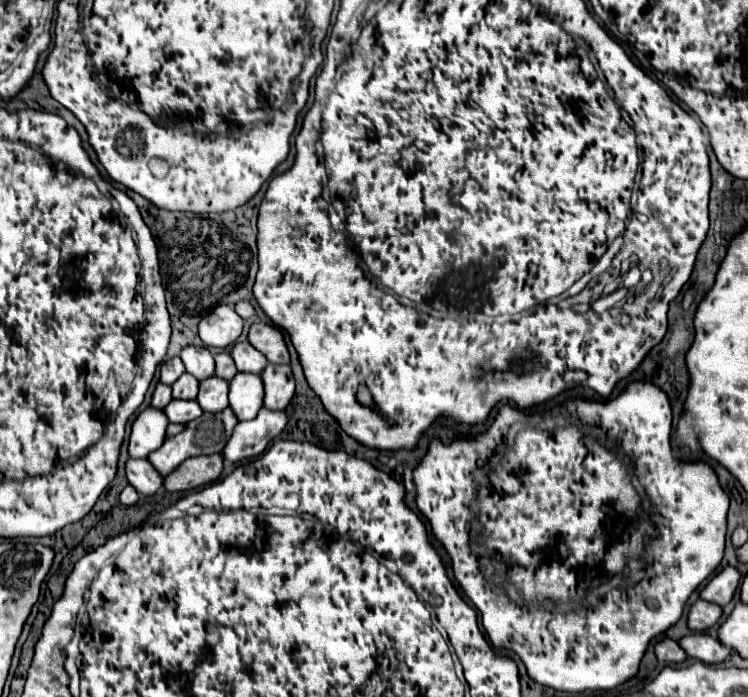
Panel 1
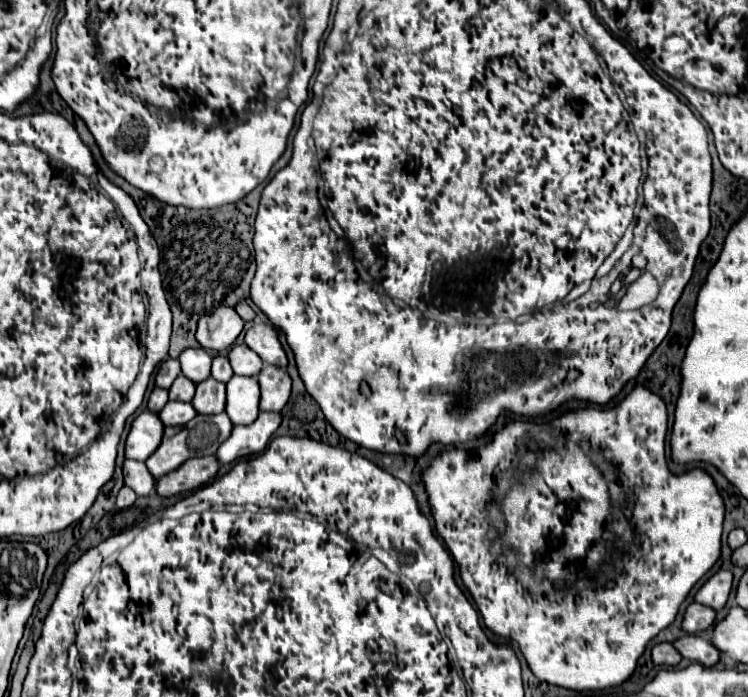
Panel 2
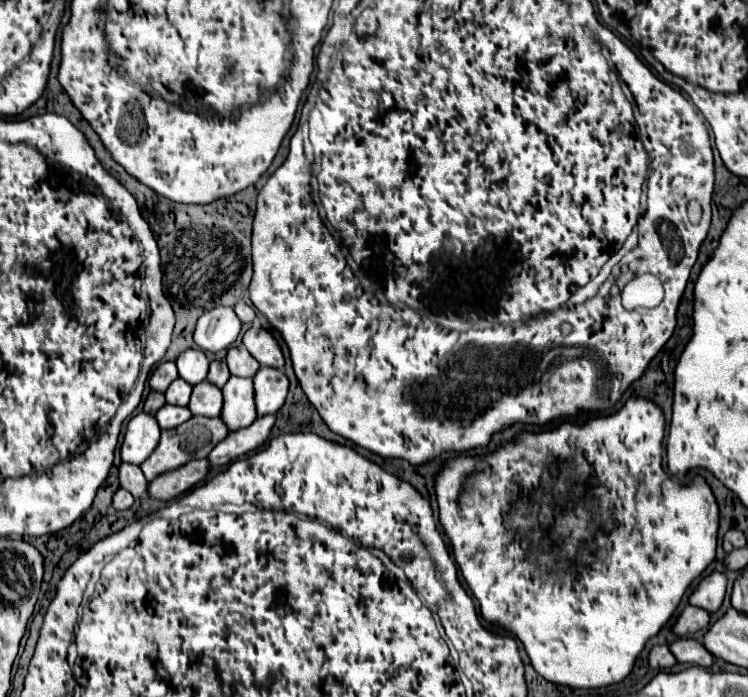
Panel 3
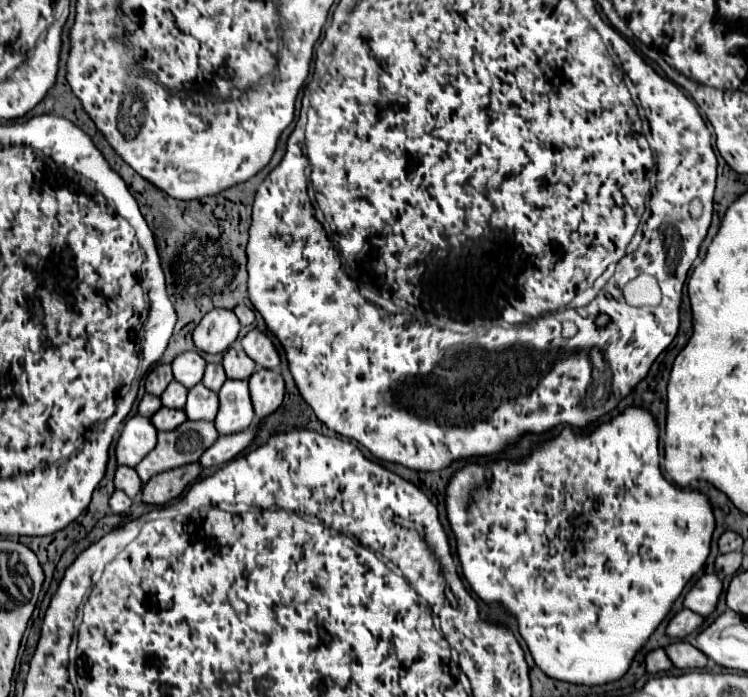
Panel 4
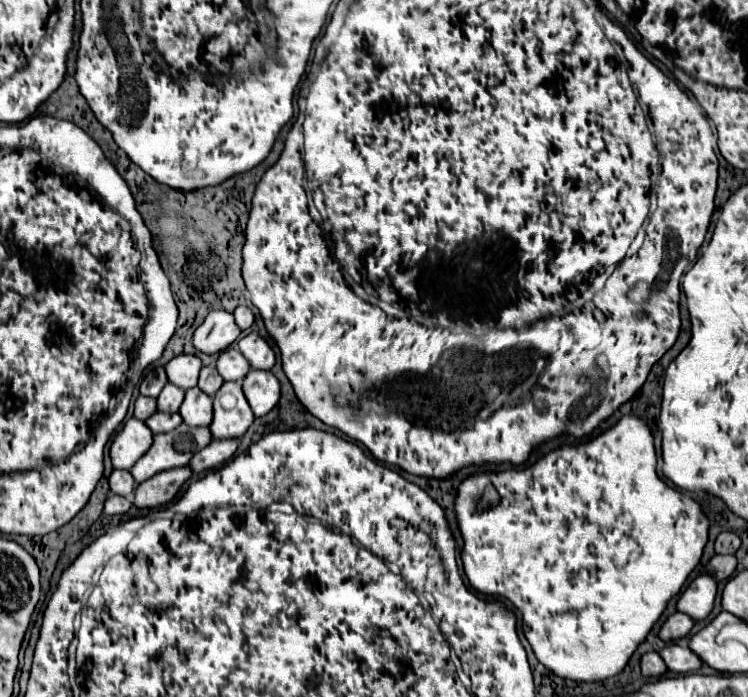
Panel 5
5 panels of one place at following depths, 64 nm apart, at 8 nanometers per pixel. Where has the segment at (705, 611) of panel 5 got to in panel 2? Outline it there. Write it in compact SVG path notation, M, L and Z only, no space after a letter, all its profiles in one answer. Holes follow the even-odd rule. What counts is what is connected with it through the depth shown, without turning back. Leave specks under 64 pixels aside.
M720 570L716 572L710 580L706 580L706 584L696 592L694 600L700 604L706 604L714 610L722 610L724 604L728 602L730 590L732 590L732 572L730 570Z

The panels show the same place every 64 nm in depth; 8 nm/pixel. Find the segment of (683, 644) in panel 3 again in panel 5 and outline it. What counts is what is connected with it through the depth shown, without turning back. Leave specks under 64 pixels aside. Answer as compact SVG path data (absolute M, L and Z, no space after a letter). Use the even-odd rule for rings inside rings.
M668 644L662 648L660 654L672 672L696 672L702 668L702 660L698 654L694 654L688 646L678 646L678 644Z

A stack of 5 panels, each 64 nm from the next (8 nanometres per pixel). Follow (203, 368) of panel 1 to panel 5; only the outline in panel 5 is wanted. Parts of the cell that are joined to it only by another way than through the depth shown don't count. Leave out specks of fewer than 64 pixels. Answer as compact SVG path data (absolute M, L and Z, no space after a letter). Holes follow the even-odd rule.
M180 354L166 364L168 382L172 382L174 386L180 386L182 390L188 390L196 386L196 378L200 376L200 366L202 366L202 360L198 356Z

